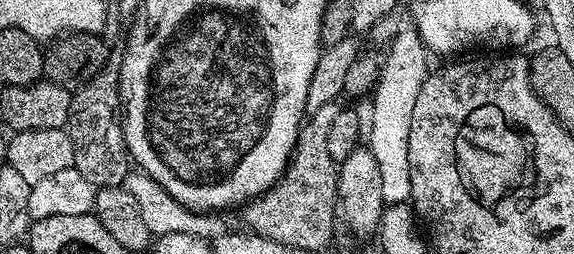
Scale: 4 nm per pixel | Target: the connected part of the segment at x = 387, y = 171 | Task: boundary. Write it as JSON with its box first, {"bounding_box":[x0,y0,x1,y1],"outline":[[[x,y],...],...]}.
{"bounding_box":[368,25,428,204],"outline":[[[413,25],[399,26],[398,34],[388,44],[390,52],[386,64],[380,67],[377,84],[373,88],[374,116],[368,119],[368,146],[376,157],[382,178],[382,197],[387,204],[404,203],[410,197],[410,170],[408,169],[408,129],[412,125],[412,108],[428,74],[428,48]]]}

